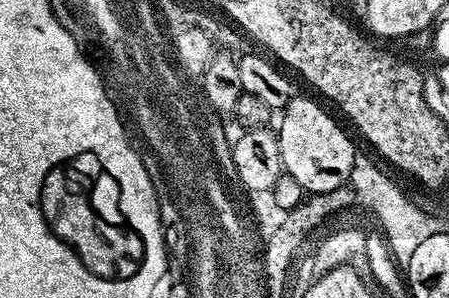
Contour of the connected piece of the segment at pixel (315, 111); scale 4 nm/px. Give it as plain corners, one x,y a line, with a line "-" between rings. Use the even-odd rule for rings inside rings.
293,96
282,110
280,121
280,164
283,172
289,173
302,183
305,194
332,192
349,184
349,173
354,167
358,150
352,146
348,133
323,109
308,97

